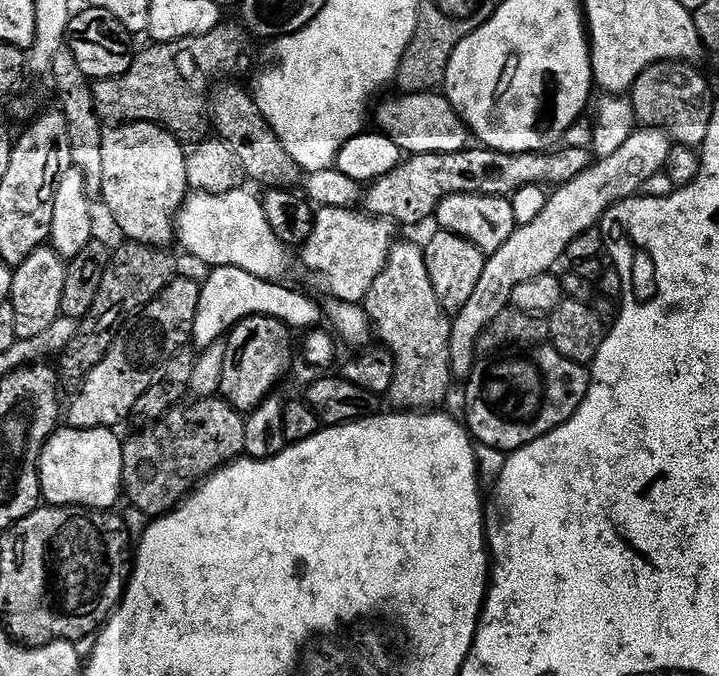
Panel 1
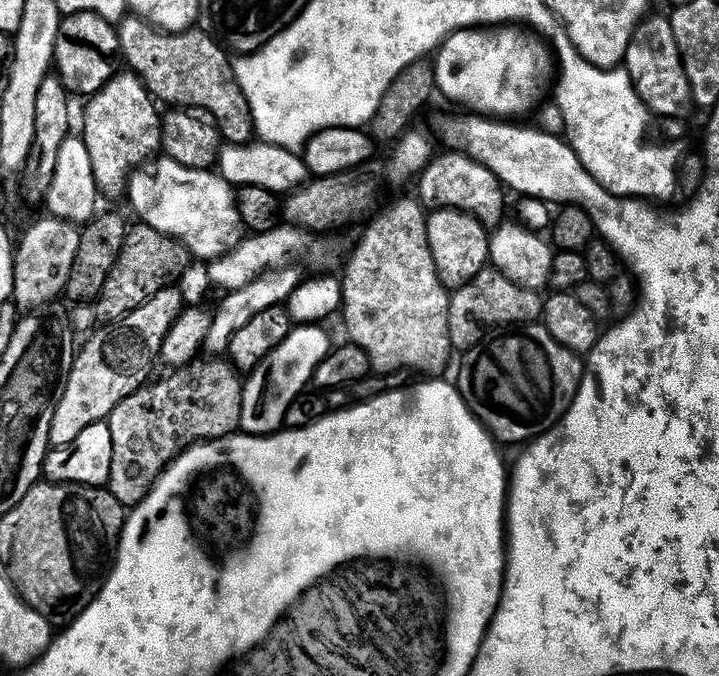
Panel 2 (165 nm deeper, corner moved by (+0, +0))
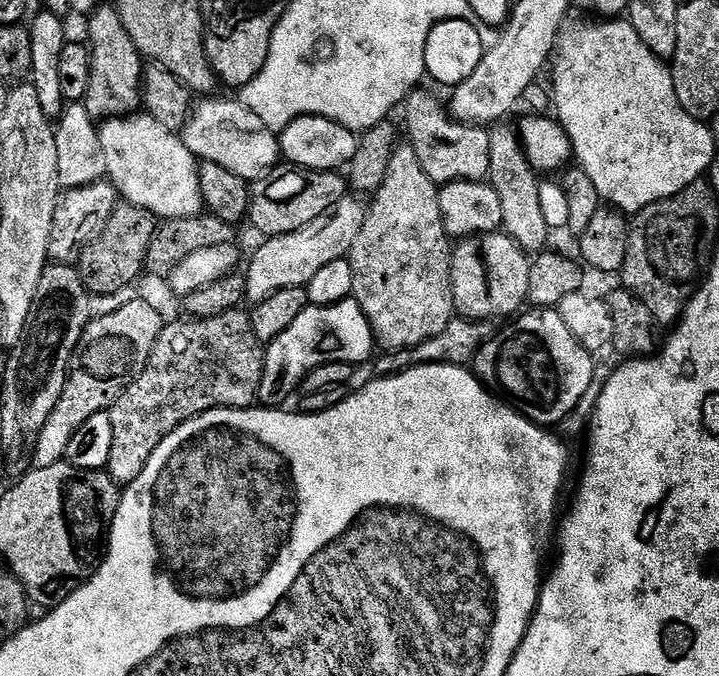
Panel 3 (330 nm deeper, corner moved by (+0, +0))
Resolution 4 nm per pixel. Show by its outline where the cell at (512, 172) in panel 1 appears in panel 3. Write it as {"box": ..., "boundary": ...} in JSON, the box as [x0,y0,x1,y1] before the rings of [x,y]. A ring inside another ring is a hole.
{"box":[247,167,349,237],"boundary":[[[285,167],[285,172],[277,171],[269,175],[269,180],[261,178],[251,185],[251,200],[248,204],[247,219],[261,232],[261,237],[292,234],[296,230],[327,214],[349,191],[347,179],[339,171],[315,172],[309,168]]]}

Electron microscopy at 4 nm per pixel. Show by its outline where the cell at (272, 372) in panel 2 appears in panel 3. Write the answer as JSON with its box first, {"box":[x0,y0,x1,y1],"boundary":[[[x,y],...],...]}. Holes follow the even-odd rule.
{"box":[257,298,375,405],"boundary":[[[354,298],[331,306],[310,304],[302,314],[295,316],[294,322],[278,338],[267,345],[257,397],[269,405],[281,405],[282,400],[299,389],[301,381],[314,368],[334,362],[359,366],[369,358],[375,346],[372,328]]]}

